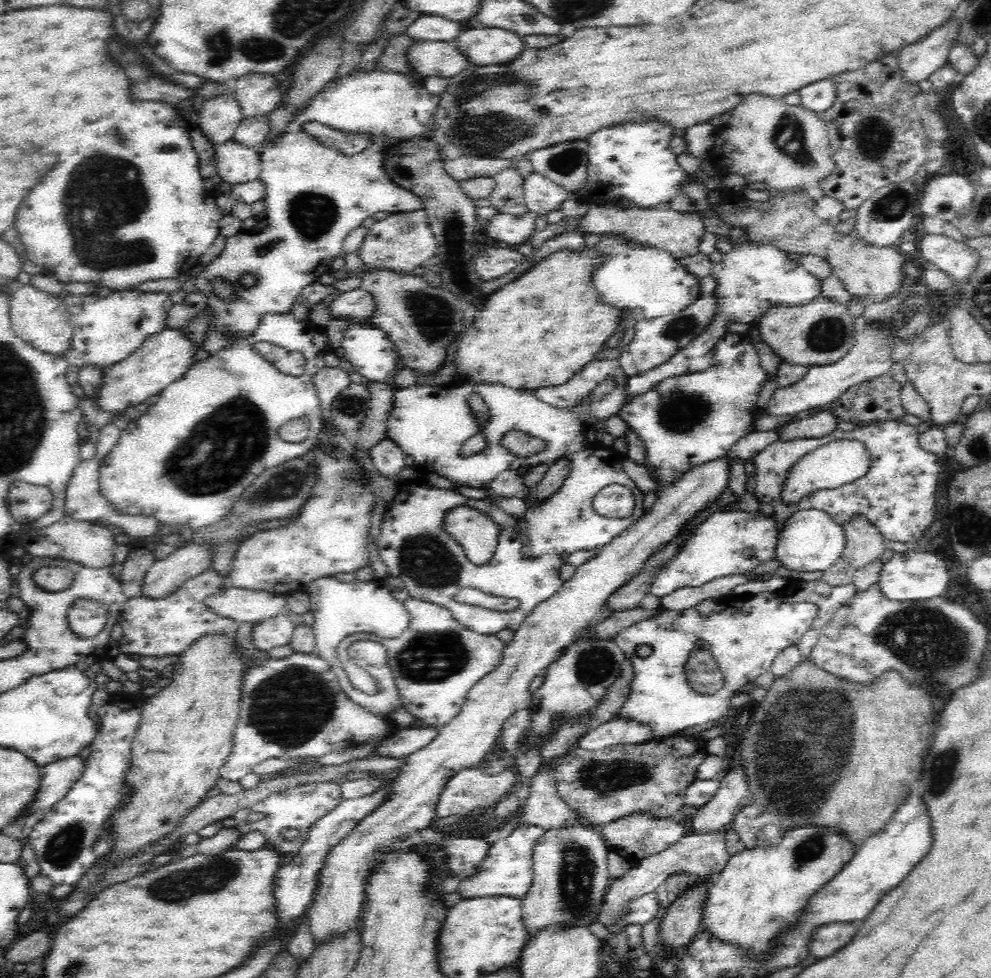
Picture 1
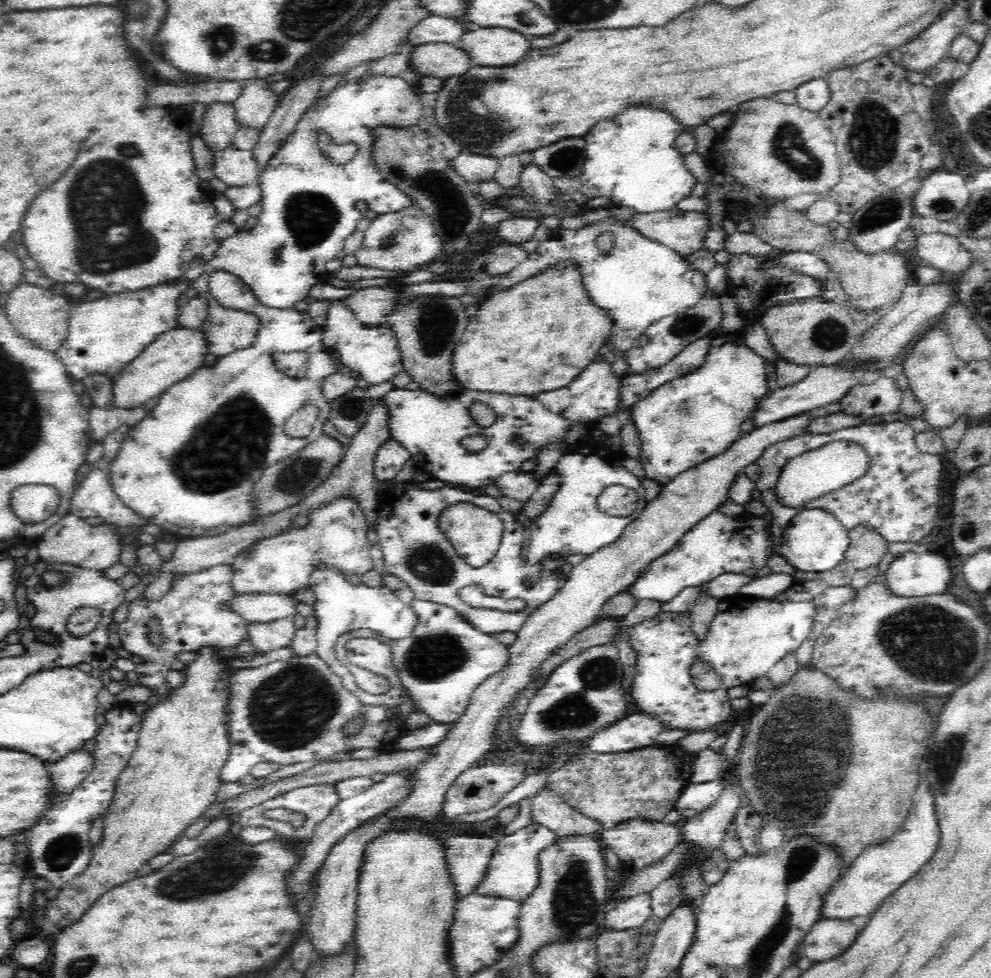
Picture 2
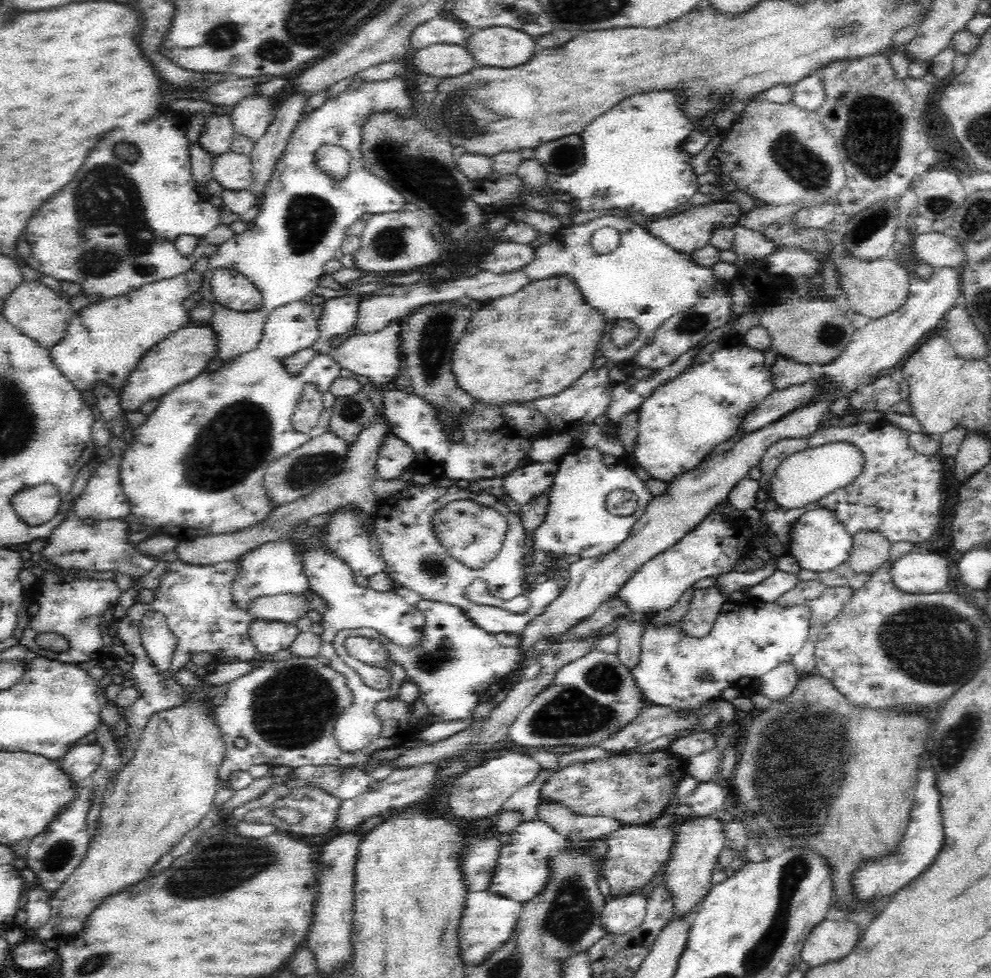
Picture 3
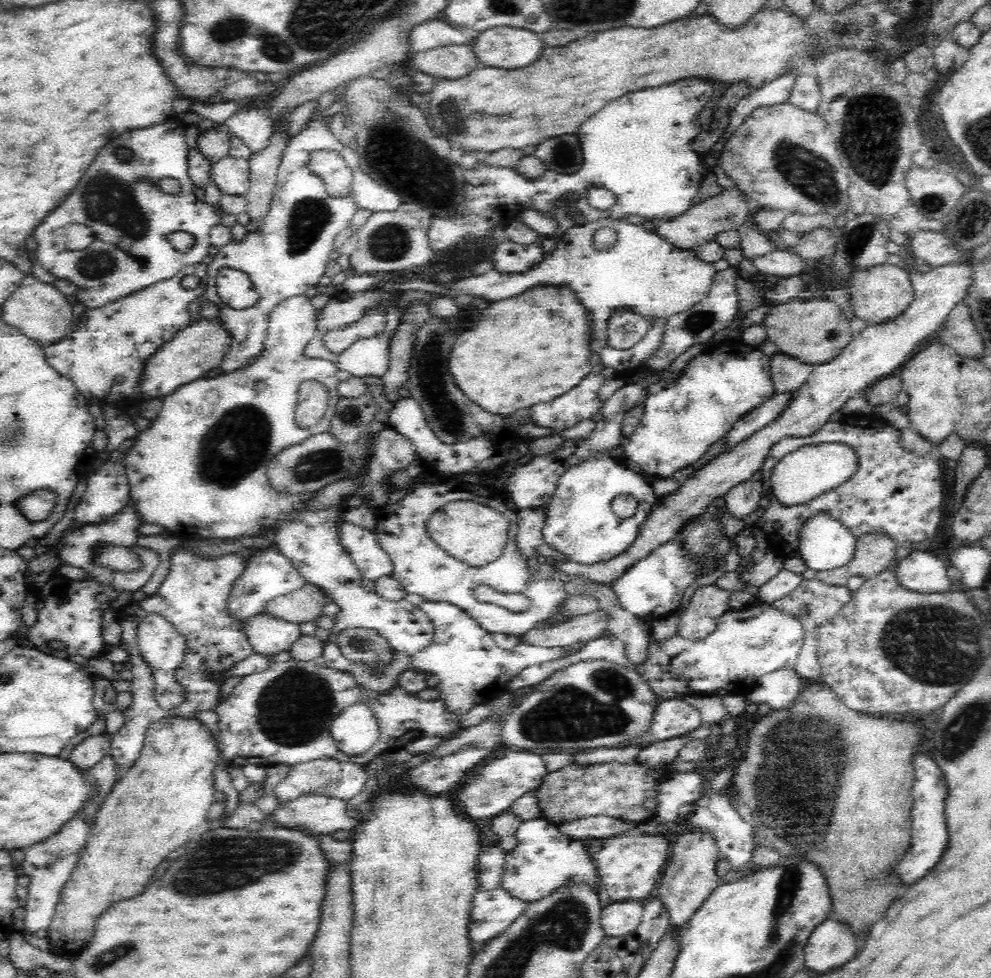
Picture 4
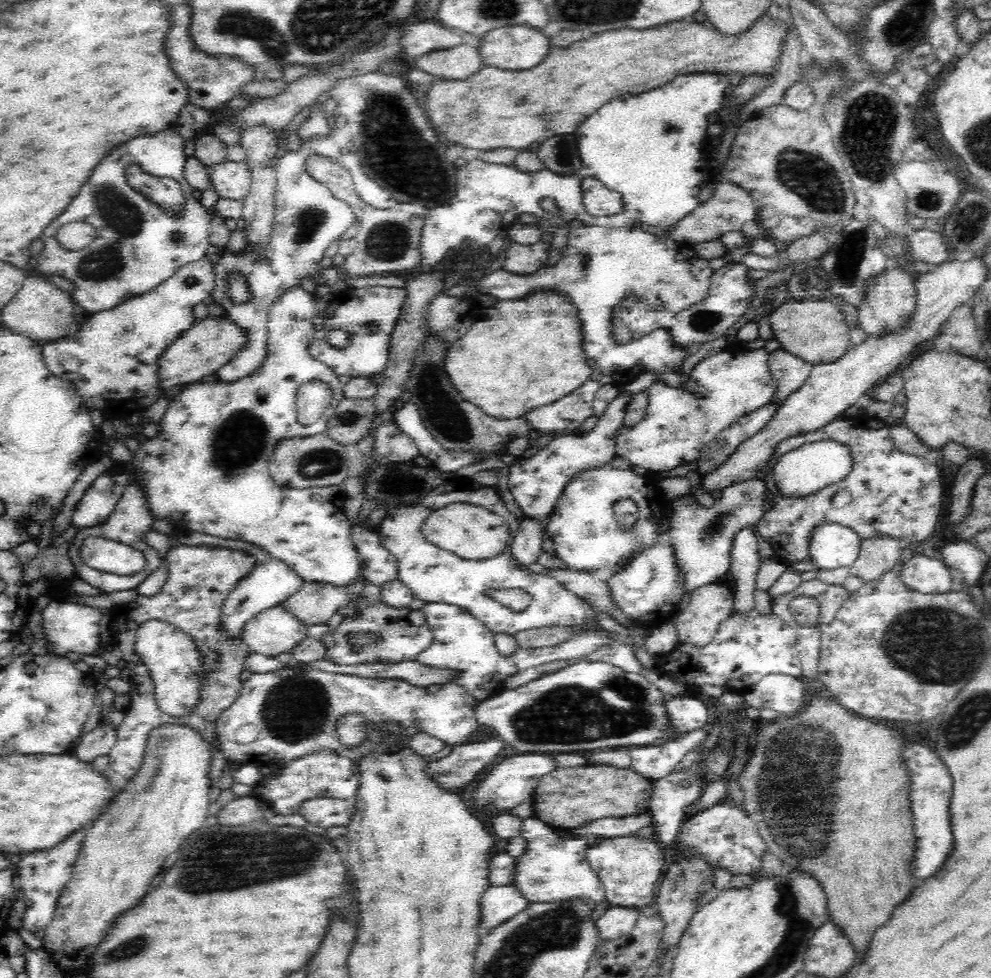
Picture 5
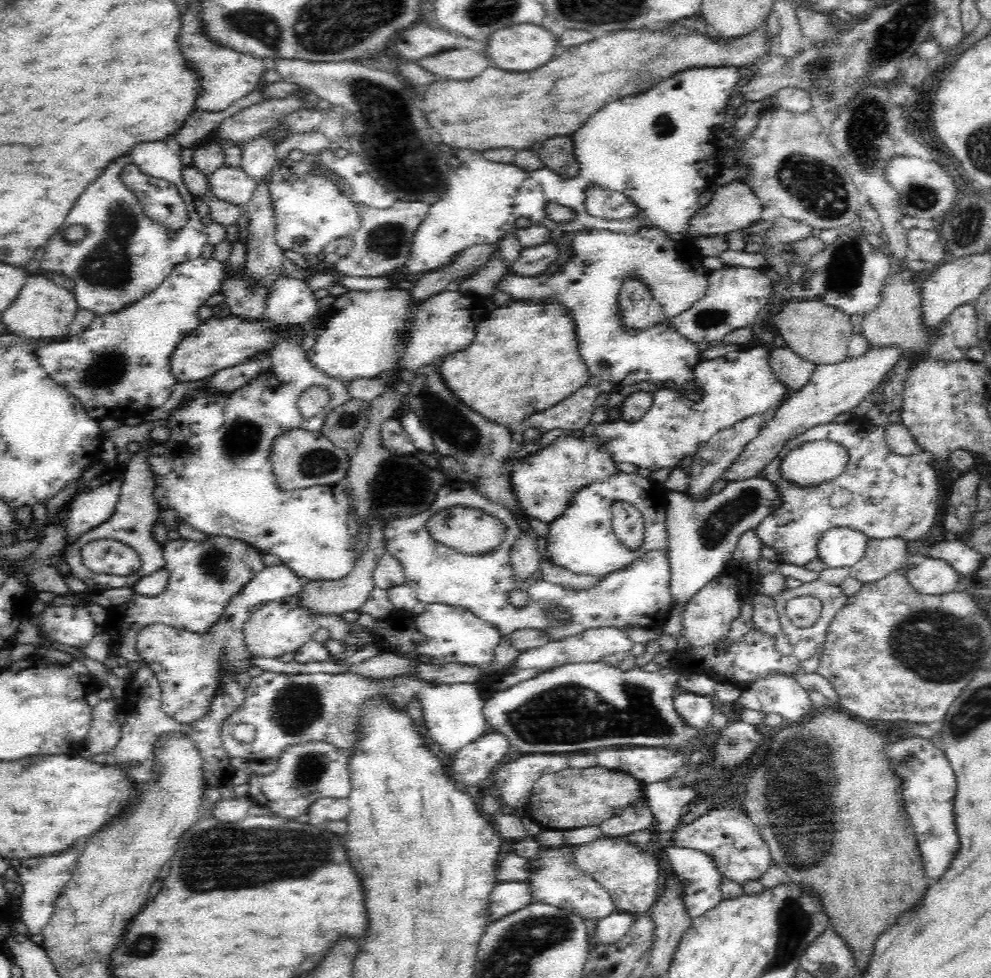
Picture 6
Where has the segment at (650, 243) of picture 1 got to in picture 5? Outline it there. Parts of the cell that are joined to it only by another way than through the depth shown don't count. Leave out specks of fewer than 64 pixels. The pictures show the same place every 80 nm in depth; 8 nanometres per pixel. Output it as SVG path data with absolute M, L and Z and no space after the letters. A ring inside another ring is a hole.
M720 179L714 184L718 186L716 194L706 202L702 202L676 222L668 230L668 236L678 244L695 246L700 243L720 239L722 234L731 230L741 230L749 220L759 220L758 206L752 197L741 186L730 186L728 179Z

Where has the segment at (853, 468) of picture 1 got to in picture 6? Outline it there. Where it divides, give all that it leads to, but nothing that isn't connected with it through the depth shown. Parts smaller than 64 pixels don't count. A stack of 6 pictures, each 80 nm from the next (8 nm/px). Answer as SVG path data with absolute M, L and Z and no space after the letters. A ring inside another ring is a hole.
M831 440L805 442L781 460L780 476L798 488L814 488L846 472L850 453Z

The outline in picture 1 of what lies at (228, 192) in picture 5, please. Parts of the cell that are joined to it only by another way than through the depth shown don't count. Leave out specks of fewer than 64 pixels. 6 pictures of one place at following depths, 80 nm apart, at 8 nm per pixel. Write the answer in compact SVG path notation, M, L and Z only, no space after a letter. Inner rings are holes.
M236 139L216 145L217 174L231 186L259 178L261 156L258 146L248 146Z

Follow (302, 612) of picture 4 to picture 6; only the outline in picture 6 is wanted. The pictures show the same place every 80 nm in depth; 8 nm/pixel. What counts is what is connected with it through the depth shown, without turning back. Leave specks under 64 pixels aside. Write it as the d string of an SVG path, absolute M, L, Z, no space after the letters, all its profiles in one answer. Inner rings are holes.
M377 517L370 518L368 524L369 540L364 554L360 556L359 562L356 564L354 571L348 578L340 581L309 581L305 583L303 589L297 594L298 607L304 609L306 613L310 613L312 617L324 616L341 616L345 612L358 610L364 605L370 591L374 589L374 580L372 572L376 568L378 558L387 551L383 538L383 525Z

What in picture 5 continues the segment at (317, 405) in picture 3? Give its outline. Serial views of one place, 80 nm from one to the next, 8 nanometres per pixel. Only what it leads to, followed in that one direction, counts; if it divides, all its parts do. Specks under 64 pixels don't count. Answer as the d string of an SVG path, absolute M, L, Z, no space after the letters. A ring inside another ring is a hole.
M310 381L302 384L297 390L297 421L310 426L320 420L332 397L332 391L325 382Z

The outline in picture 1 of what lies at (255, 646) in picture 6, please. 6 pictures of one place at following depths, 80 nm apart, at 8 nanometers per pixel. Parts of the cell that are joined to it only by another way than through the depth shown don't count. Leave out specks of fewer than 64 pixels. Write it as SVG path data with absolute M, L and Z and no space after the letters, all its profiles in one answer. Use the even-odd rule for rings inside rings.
M290 612L260 621L254 624L251 630L254 646L258 653L267 653L276 646L291 644L294 629L295 625L290 620Z

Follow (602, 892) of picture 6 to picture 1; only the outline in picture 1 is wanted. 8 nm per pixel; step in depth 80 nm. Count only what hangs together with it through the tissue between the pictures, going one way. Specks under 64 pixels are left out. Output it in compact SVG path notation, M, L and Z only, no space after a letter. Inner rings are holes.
M528 826L514 830L510 836L495 840L489 844L486 856L476 866L475 871L458 884L455 893L461 899L480 898L483 896L512 896L523 898L532 886L535 842L543 835L544 829Z

